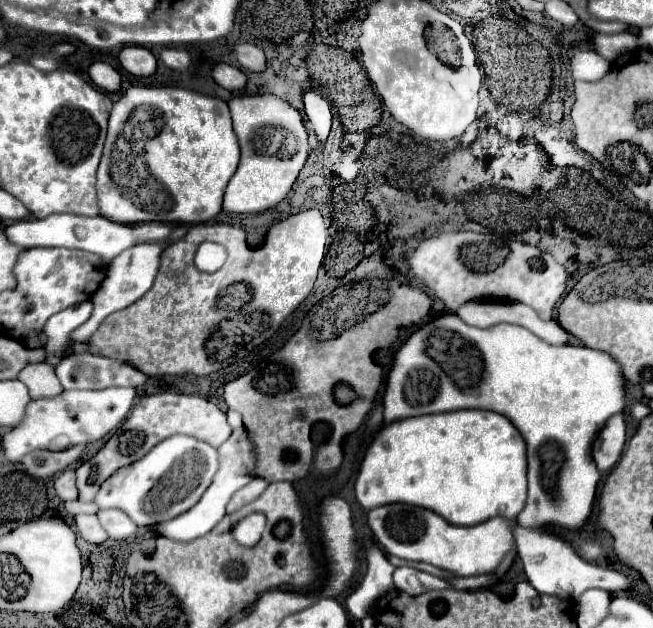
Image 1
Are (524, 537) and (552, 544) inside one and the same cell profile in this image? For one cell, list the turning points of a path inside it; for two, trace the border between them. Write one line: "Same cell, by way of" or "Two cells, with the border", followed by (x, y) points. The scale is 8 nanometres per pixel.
Same cell, by way of (538, 544)

